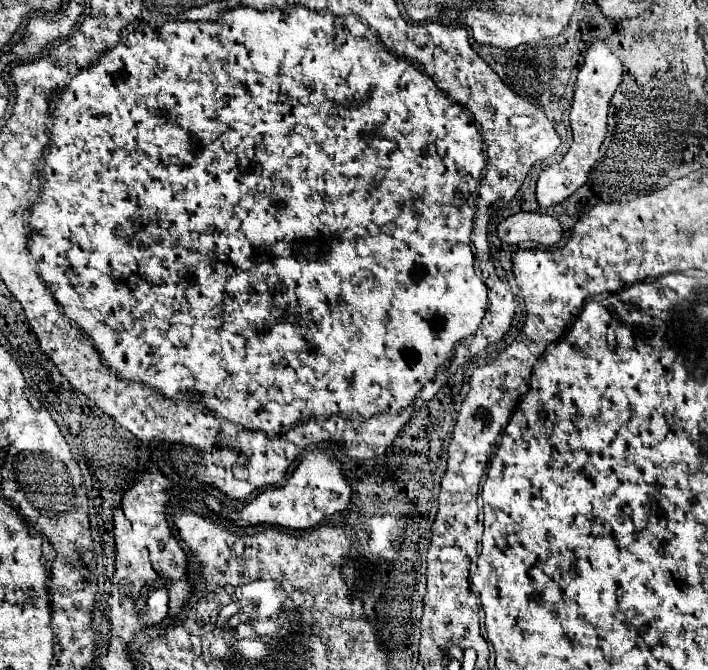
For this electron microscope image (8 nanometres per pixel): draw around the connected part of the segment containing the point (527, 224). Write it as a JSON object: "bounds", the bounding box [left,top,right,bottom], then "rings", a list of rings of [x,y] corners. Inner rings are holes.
{"bounds":[498,213,564,247],"rings":[[[518,213],[498,225],[498,237],[506,243],[536,241],[552,247],[564,237],[564,229],[560,221],[548,213]]]}

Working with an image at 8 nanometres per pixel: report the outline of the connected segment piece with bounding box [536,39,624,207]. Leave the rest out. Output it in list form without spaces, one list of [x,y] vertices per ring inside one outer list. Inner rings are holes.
[[[604,39],[592,41],[592,45],[586,51],[584,63],[578,71],[572,109],[570,109],[570,127],[574,133],[574,141],[572,141],[570,151],[560,163],[550,165],[548,169],[540,173],[538,183],[536,183],[536,197],[538,197],[540,207],[552,207],[552,205],[562,203],[566,197],[570,197],[578,187],[582,187],[588,181],[588,173],[592,165],[598,161],[598,151],[606,137],[608,103],[622,81],[622,73],[624,73],[622,61],[614,55],[610,43]]]

